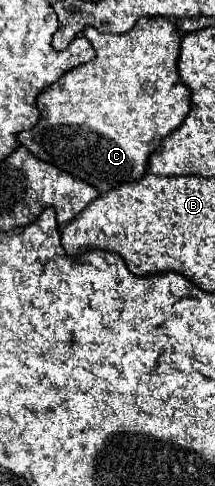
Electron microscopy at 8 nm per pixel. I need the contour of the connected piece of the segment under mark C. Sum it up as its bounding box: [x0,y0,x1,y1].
[18,17,190,193]

